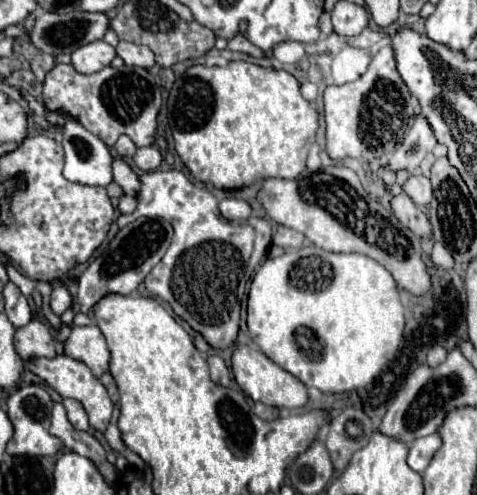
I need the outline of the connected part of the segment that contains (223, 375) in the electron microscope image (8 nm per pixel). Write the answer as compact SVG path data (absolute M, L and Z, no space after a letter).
M211 355L211 357L207 357L207 361L209 361L209 369L211 369L211 379L217 385L227 387L231 383L231 375L229 375L229 369L227 369L225 361L219 355Z

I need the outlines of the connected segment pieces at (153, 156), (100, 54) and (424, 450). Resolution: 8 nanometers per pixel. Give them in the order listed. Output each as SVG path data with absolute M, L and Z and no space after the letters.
M149 145L149 147L139 147L137 153L135 153L135 157L133 157L133 161L135 161L135 165L141 171L155 171L155 169L161 167L163 157L161 157L161 153L159 153L157 147Z
M93 41L93 43L81 45L71 55L73 67L79 73L95 73L101 67L109 65L113 61L113 57L115 57L115 49L111 45L107 45L105 41Z
M433 433L433 435L427 435L425 439L415 439L411 443L411 449L409 449L409 457L407 457L407 463L411 469L423 473L425 467L431 463L433 455L437 453L437 449L441 447L441 437L439 433Z

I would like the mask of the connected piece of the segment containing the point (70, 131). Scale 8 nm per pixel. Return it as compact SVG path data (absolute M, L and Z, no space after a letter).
M69 119L63 127L63 149L65 149L63 175L69 181L103 187L113 181L111 173L113 157L107 145L97 135L89 133L75 119Z

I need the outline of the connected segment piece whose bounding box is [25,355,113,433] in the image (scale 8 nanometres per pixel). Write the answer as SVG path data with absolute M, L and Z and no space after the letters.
M57 355L55 359L47 359L47 357L33 357L25 363L25 367L29 371L33 371L35 375L39 375L43 381L47 381L47 385L51 389L55 389L61 397L71 397L81 401L81 405L85 407L87 415L89 415L89 423L93 429L97 429L99 433L103 433L109 423L111 423L111 413L113 413L113 403L107 395L107 389L103 387L103 383L91 375L89 367L83 365L81 361L75 361L67 355Z

